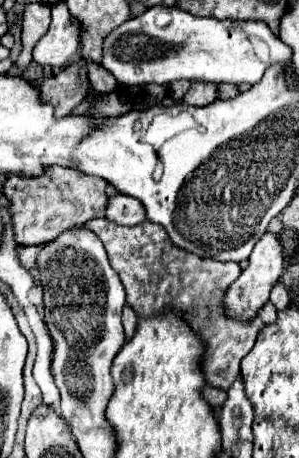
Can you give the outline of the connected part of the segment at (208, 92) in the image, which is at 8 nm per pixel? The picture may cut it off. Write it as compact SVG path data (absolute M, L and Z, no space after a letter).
M192 82L192 86L182 98L182 102L190 106L206 106L214 100L216 100L216 84L210 82Z

